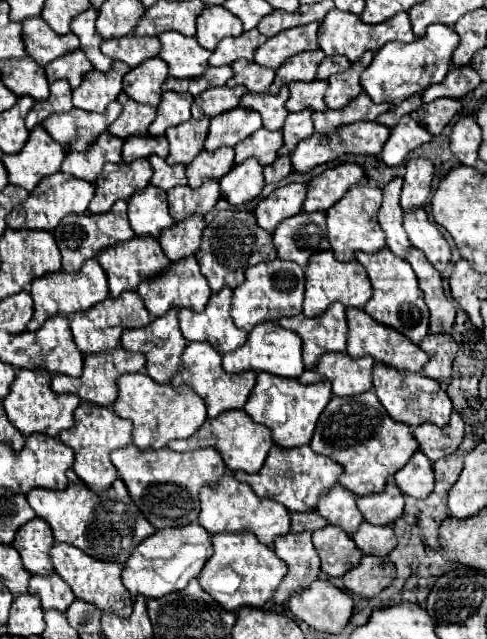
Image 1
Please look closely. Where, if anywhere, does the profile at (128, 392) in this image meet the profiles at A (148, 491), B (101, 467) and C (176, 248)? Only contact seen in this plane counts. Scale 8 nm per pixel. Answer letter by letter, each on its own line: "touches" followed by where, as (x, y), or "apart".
A: touches (145, 449)
B: touches (126, 419)
C: apart

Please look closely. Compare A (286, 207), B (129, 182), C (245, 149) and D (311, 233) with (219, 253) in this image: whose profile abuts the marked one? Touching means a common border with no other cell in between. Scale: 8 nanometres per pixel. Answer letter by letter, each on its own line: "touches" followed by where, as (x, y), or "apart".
A: touches (259, 225)
B: apart
C: apart
D: touches (273, 244)

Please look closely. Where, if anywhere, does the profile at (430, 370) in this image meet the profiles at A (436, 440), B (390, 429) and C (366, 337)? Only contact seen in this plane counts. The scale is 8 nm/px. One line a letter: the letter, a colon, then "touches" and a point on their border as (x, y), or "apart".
A: apart
B: apart
C: touches (427, 354)

